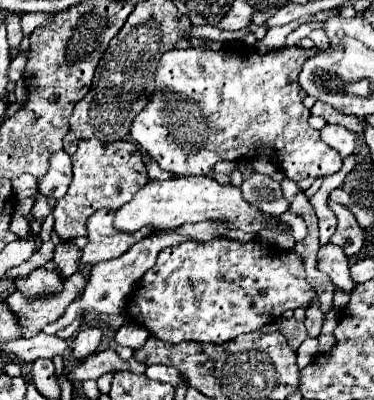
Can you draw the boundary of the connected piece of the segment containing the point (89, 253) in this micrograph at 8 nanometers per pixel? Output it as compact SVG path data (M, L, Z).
M98 209L88 221L88 245L82 249L80 263L96 265L126 253L140 239L156 233L152 227L144 227L136 233L126 233L114 229L114 211Z

